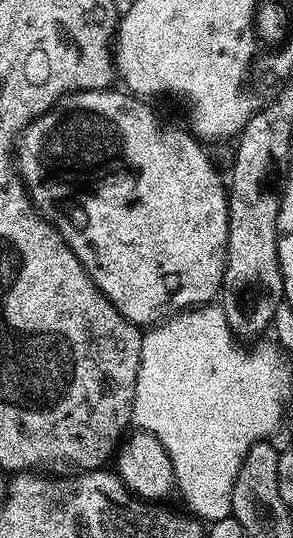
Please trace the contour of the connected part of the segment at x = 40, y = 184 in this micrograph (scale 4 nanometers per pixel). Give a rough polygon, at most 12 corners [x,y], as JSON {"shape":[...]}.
{"shape":[[125,90],[16,140],[30,203],[139,326],[222,289],[224,176]]}

